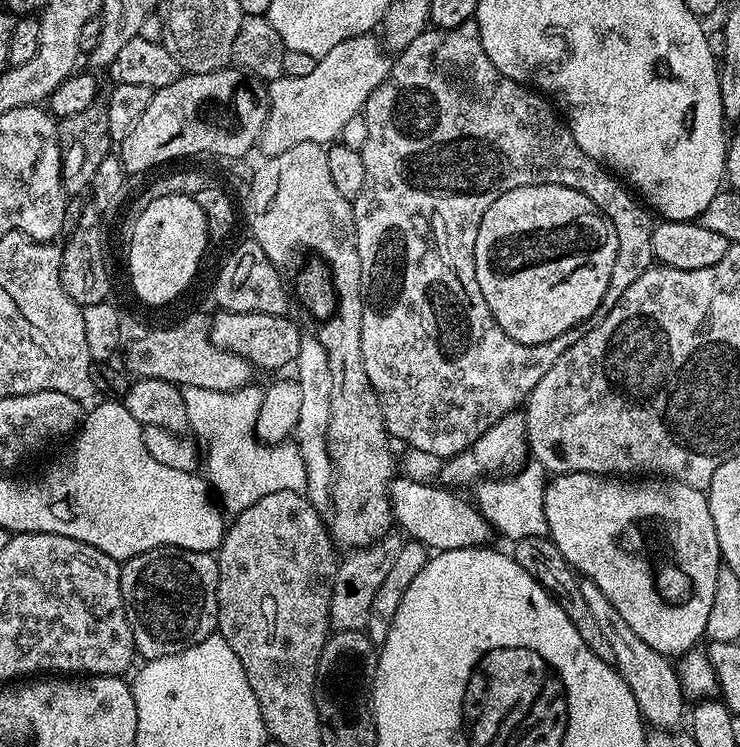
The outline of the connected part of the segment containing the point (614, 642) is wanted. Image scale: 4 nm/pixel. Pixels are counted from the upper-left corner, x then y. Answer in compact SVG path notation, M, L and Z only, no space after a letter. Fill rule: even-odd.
M586 579L580 580L582 598L586 598L586 606L590 606L590 614L602 630L602 635L606 637L606 642L610 642L610 650L614 650L612 664L621 678L630 686L630 694L634 694L634 702L638 702L638 710L641 716L653 729L672 730L677 727L680 719L686 716L686 697L684 691L680 689L680 679L676 674L673 661L667 656L658 654L634 630L630 630L630 625L624 621L622 614L610 606L610 598L594 586L594 582Z

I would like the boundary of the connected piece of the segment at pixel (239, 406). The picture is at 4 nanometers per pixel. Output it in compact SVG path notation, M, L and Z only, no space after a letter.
M251 383L236 391L205 390L190 386L183 387L181 392L186 404L189 429L203 450L205 479L227 515L235 517L268 494L281 490L304 491L305 464L296 446L267 446L255 437L258 413L264 397L261 385Z

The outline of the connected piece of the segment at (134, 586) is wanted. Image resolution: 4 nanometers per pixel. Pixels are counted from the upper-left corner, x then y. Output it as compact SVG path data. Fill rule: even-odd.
M155 548L123 561L120 585L136 651L145 661L178 654L217 631L218 562L210 552Z

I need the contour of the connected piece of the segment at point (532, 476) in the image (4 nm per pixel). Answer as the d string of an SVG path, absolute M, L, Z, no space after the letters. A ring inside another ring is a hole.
M529 459L523 468L511 474L500 474L495 478L485 478L475 485L474 503L497 533L509 536L515 542L522 538L548 536L546 510L544 509L544 486L546 473L542 462Z

